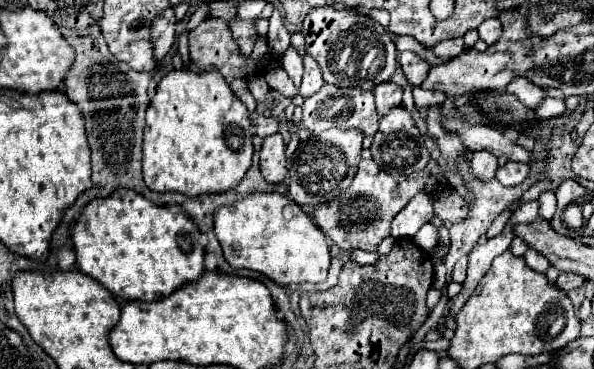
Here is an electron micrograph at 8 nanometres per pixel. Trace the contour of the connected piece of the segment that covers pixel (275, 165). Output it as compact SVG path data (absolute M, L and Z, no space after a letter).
M281 133L269 135L263 141L261 155L259 155L259 165L261 165L261 175L269 183L283 183L285 181L285 143Z

